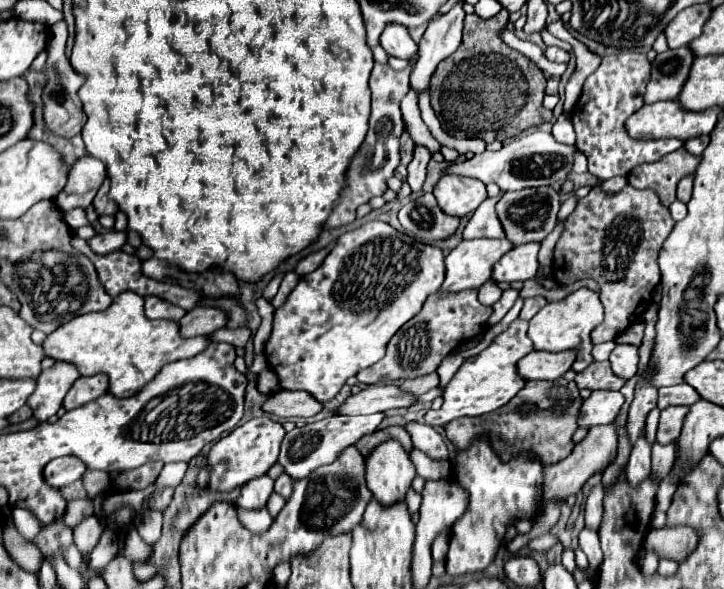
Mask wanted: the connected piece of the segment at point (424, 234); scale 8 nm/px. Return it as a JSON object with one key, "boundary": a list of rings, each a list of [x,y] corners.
{"boundary":[[[425,192],[417,200],[405,204],[399,210],[399,222],[411,238],[425,244],[449,238],[459,226],[459,218],[445,214],[437,206],[437,200],[431,192]]]}

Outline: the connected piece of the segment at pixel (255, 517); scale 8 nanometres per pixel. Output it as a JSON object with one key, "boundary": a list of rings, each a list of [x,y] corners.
{"boundary":[[[235,506],[235,508],[237,508],[237,516],[239,516],[241,524],[247,530],[251,530],[253,534],[263,534],[269,530],[273,518],[267,512],[267,508],[263,508],[263,510],[239,510],[239,506]]]}

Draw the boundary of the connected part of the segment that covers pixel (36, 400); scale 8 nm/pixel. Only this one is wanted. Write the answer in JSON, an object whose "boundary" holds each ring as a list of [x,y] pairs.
{"boundary":[[[57,360],[51,368],[43,370],[37,378],[35,392],[27,400],[27,404],[33,408],[33,416],[45,422],[49,416],[57,414],[67,390],[79,376],[79,370],[75,370],[71,362]]]}

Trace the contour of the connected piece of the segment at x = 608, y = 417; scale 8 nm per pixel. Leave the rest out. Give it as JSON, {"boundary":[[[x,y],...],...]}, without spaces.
{"boundary":[[[595,390],[581,406],[579,426],[591,428],[597,424],[613,422],[623,402],[625,402],[625,396],[617,390]]]}

